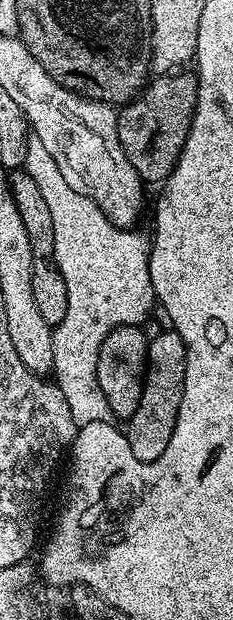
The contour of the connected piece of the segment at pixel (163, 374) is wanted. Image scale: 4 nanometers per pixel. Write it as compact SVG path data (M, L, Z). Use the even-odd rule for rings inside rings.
M165 330L148 342L148 362L144 377L142 398L138 410L126 421L128 445L134 458L154 462L162 458L162 450L170 446L170 434L174 434L174 422L178 422L178 406L182 406L182 390L186 374L186 346L177 332Z

